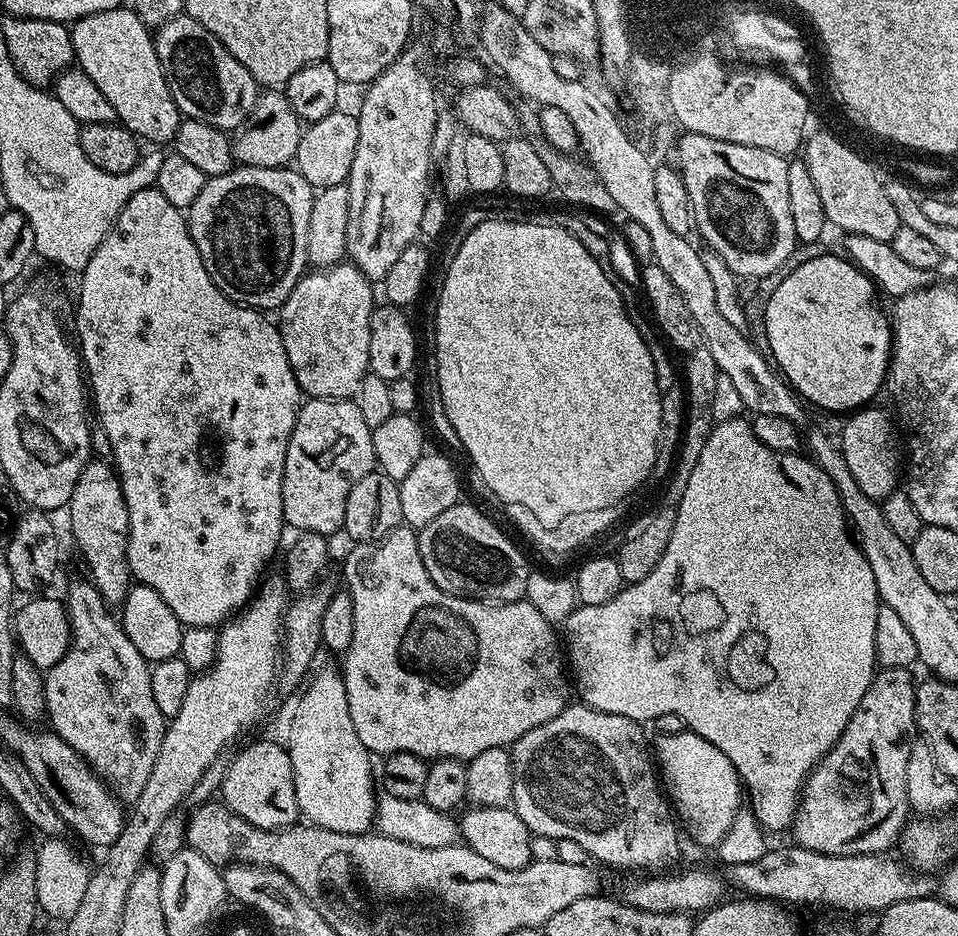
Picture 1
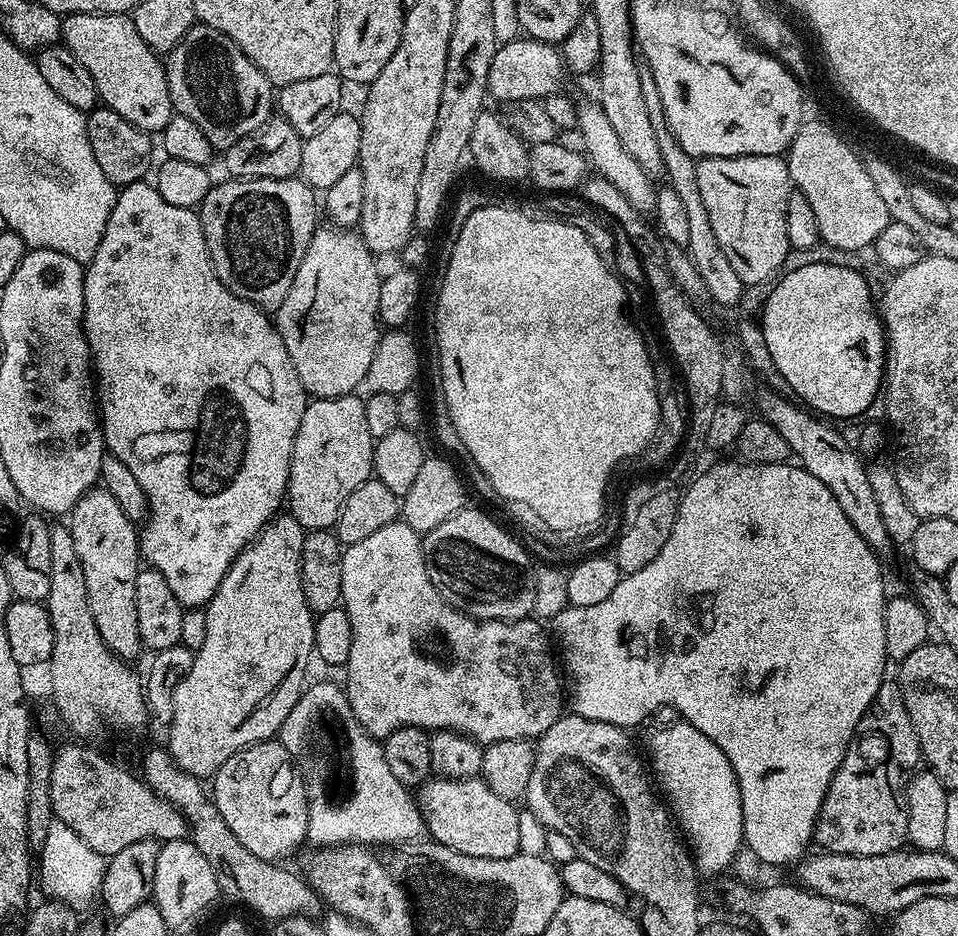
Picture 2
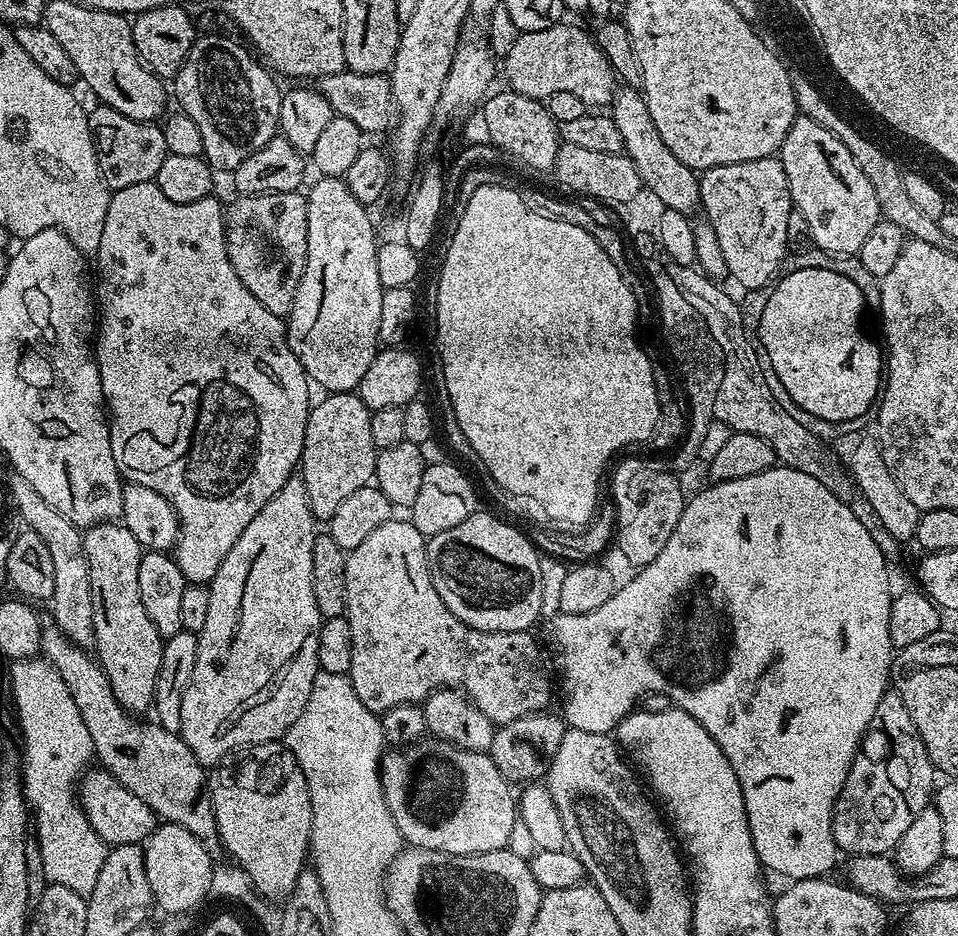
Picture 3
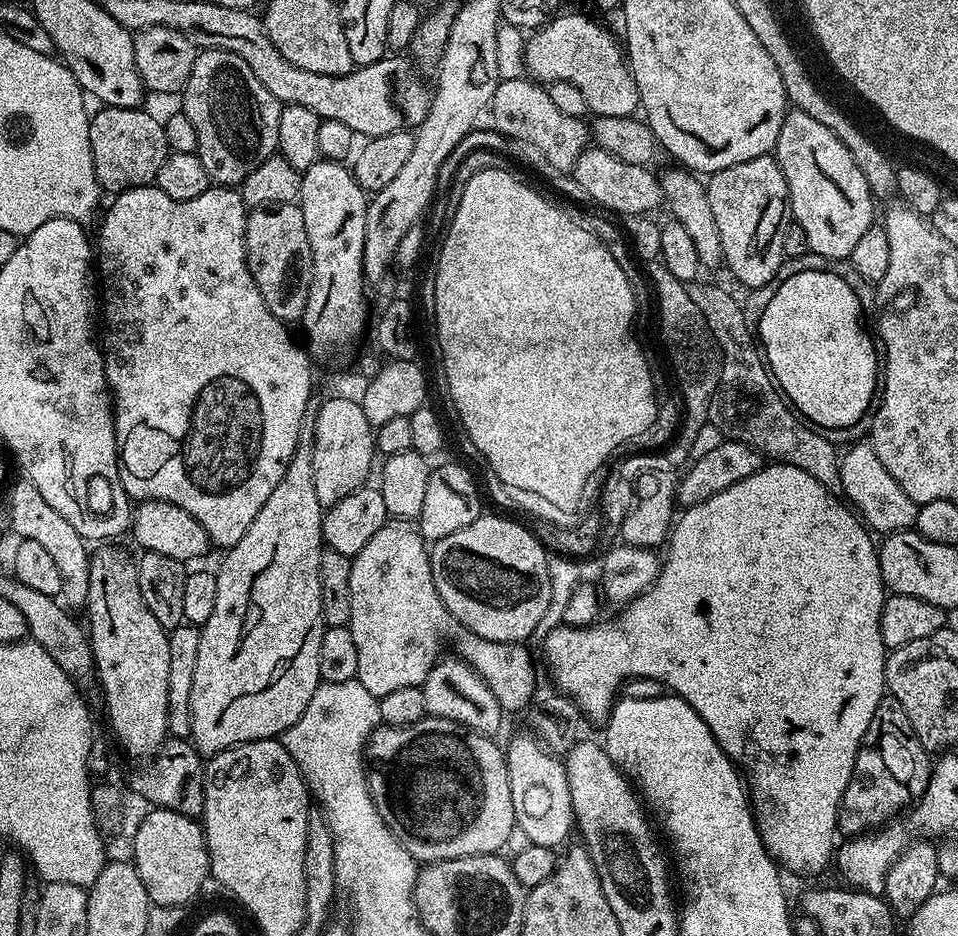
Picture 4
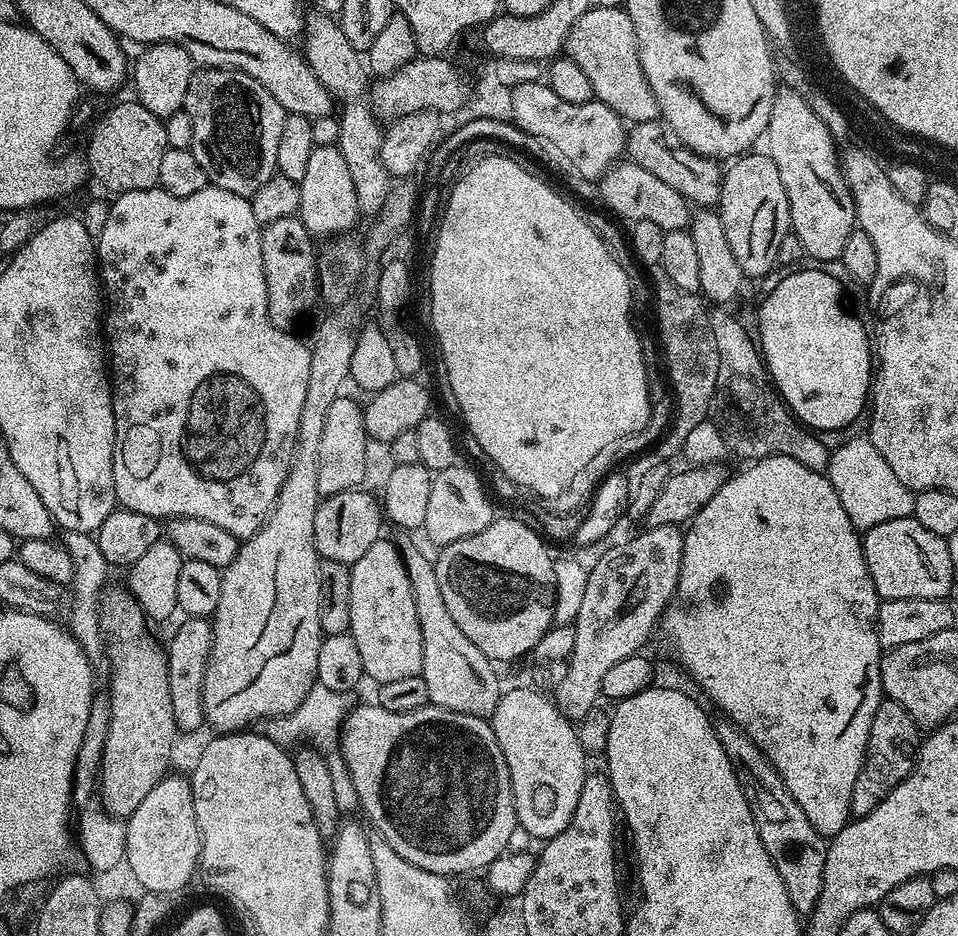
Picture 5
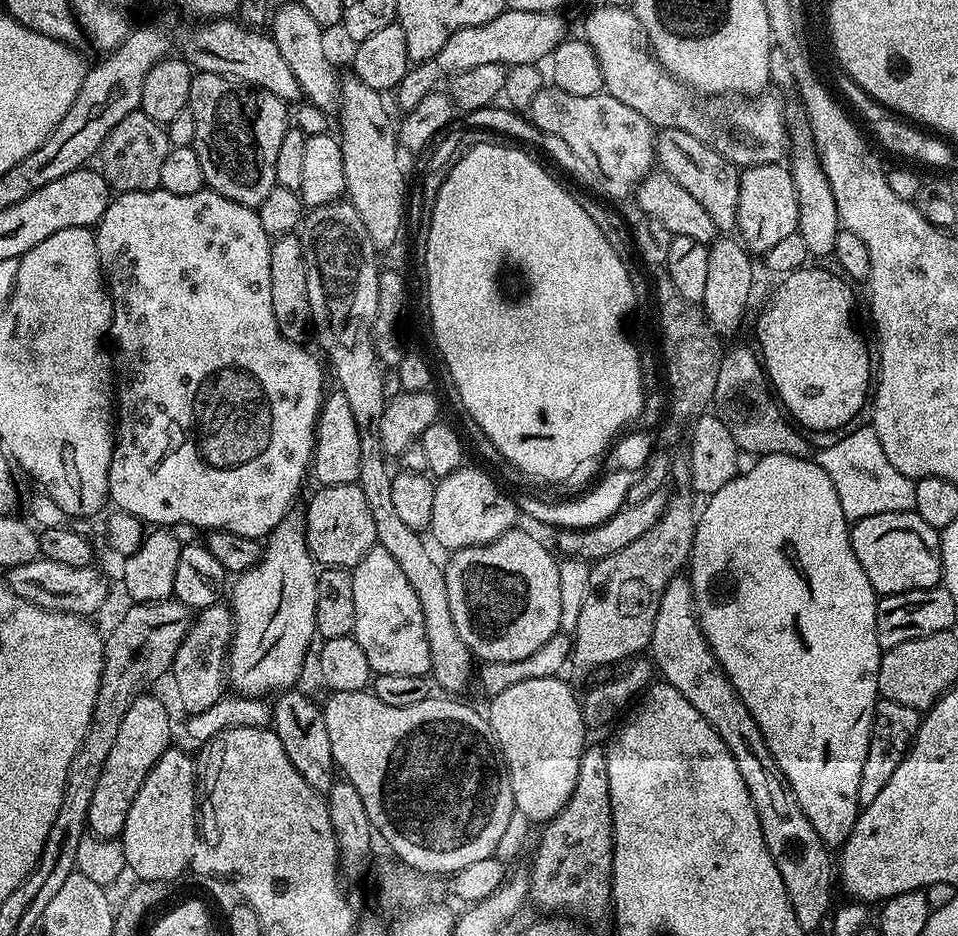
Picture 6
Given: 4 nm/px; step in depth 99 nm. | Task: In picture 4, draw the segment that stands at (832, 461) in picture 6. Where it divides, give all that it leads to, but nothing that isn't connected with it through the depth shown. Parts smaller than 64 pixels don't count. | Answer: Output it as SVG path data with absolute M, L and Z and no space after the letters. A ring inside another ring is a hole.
M871 443L856 444L848 453L843 453L840 460L840 488L856 506L859 519L873 533L902 532L911 529L916 523L918 505L909 498L906 490L902 490L902 486L898 486L898 482L894 482L894 478L890 478L890 470L882 466L882 461L878 459L878 454L874 454Z

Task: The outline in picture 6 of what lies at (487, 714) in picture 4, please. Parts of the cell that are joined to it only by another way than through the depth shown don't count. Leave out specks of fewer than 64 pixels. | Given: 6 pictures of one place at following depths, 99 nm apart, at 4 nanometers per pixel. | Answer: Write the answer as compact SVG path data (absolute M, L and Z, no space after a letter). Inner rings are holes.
M368 362L368 380L370 382L346 382L346 386L338 386L338 391L346 394L346 398L350 401L350 411L354 413L354 422L358 422L360 427L360 478L359 486L362 490L366 502L370 502L370 514L374 517L374 530L376 531L376 539L379 547L385 548L388 553L394 558L394 562L398 562L398 566L402 566L402 574L406 574L406 580L410 582L410 586L414 586L414 594L418 594L418 602L422 610L422 618L424 619L424 633L428 639L428 650L430 653L430 676L433 681L436 680L445 688L445 693L460 694L460 691L467 686L468 683L473 683L474 668L472 672L472 663L474 657L466 646L466 642L462 642L462 638L458 634L458 626L454 626L454 618L450 614L450 597L446 595L446 578L441 561L436 561L432 557L430 549L424 545L424 540L417 529L406 526L406 522L402 522L402 517L396 512L392 496L392 477L393 473L388 472L389 461L386 459L386 453L380 447L380 437L373 429L380 423L380 415L386 403L386 395L384 396L385 381L374 380L374 372L370 368Z

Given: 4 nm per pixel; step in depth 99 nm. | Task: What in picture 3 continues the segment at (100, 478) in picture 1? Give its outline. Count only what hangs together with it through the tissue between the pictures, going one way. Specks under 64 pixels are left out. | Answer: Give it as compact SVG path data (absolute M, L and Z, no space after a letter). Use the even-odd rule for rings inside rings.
M121 522L96 524L84 532L86 546L86 566L90 566L90 598L94 606L94 656L112 687L112 693L124 711L129 714L149 711L154 698L154 686L158 682L158 666L162 666L162 650L165 637L158 634L158 626L150 622L146 606L142 606L142 594L138 591L138 566L142 547L138 539Z

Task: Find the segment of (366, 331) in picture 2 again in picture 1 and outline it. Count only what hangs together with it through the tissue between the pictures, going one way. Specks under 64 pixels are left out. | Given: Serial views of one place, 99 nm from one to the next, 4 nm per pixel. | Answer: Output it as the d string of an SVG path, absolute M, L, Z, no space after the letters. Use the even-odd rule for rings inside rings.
M351 262L329 264L305 271L300 281L290 290L290 298L278 309L278 327L286 358L294 370L301 393L314 400L347 400L355 397L362 378L368 375L370 358L370 322L374 311L372 304L373 281L366 279Z

